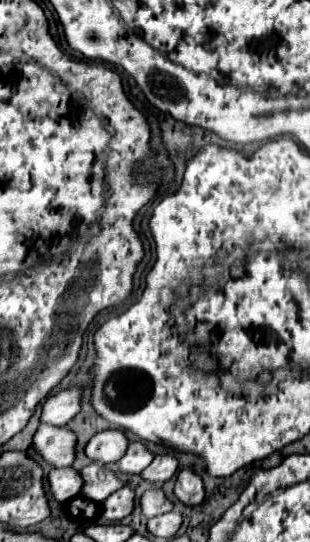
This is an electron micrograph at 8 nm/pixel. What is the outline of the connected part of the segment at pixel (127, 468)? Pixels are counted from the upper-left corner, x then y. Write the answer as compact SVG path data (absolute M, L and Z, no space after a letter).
M131 442L125 456L117 462L121 474L141 474L153 460L153 454L141 444L141 442Z

